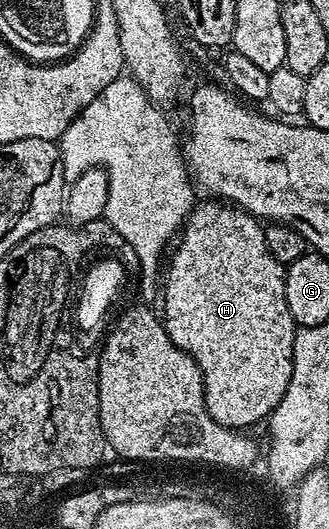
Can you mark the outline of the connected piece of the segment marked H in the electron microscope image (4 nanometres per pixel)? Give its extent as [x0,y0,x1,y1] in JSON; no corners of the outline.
[162,201,297,429]

